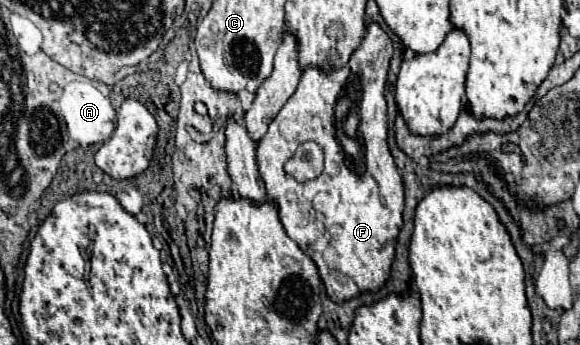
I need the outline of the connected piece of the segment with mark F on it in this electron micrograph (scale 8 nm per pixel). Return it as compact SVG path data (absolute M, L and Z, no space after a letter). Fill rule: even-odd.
M374 24L366 30L360 48L352 54L346 68L334 70L330 74L322 74L322 70L314 68L304 70L296 92L272 120L266 136L258 142L256 148L256 164L264 180L266 196L270 198L270 202L276 204L284 232L316 264L326 294L336 304L344 304L360 296L362 292L378 292L386 284L394 260L394 248L402 228L402 178L386 142L388 122L384 88L392 50L394 48L390 36L384 34L378 24ZM306 140L314 140L322 146L324 172L308 184L290 184L290 174L286 174L284 164L294 154L296 146Z

